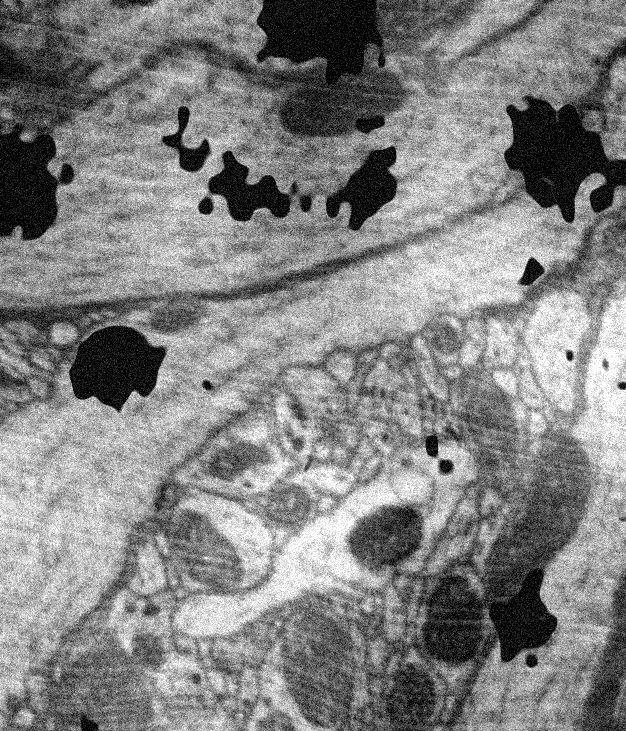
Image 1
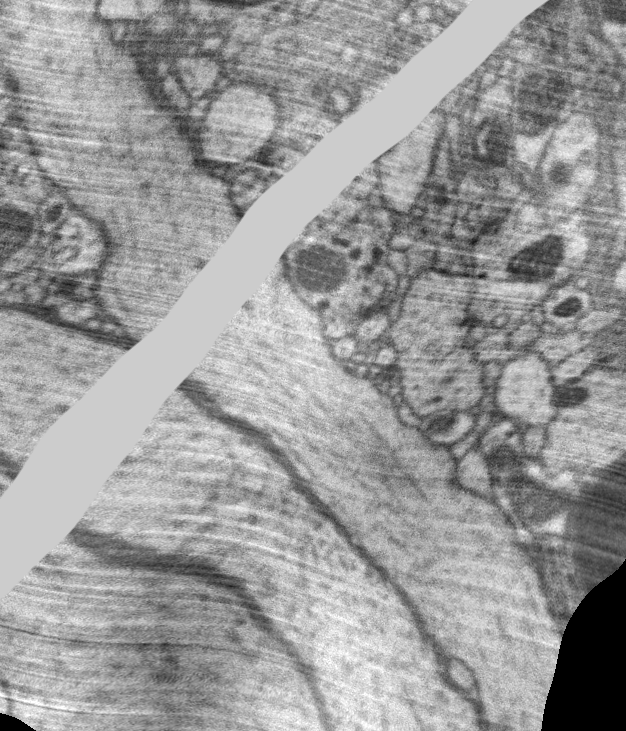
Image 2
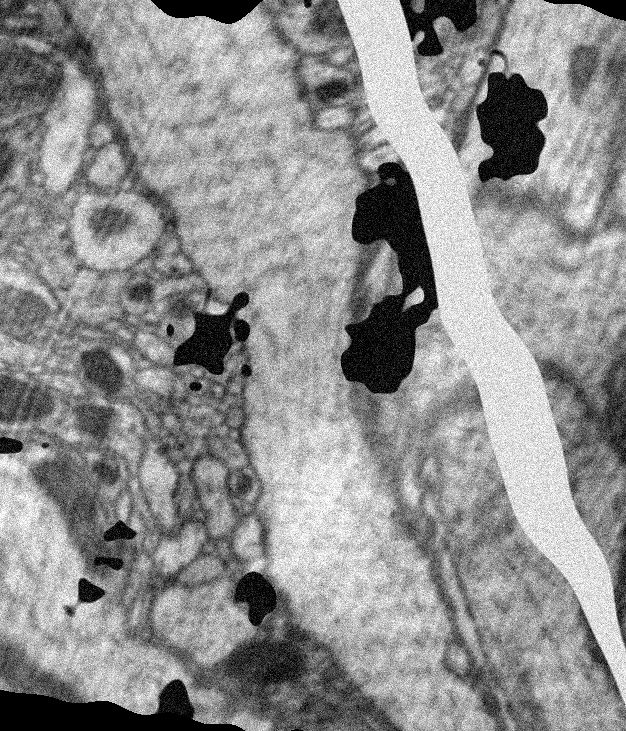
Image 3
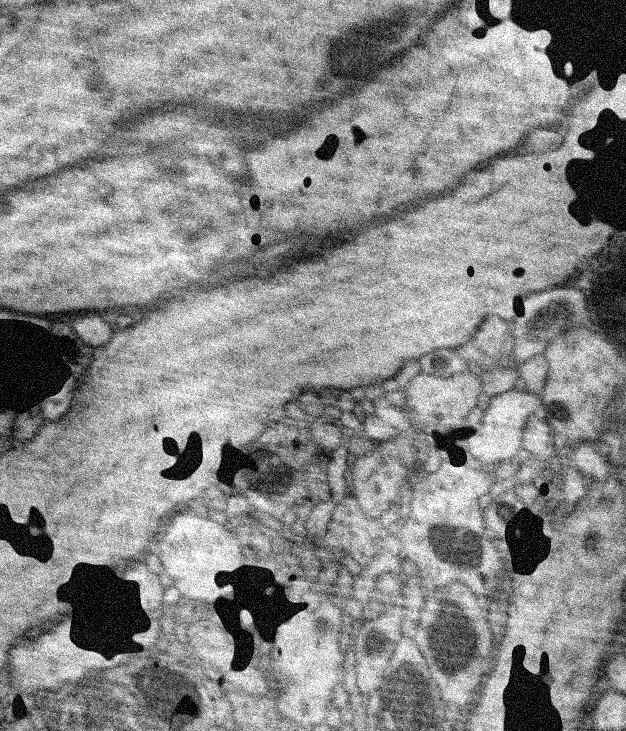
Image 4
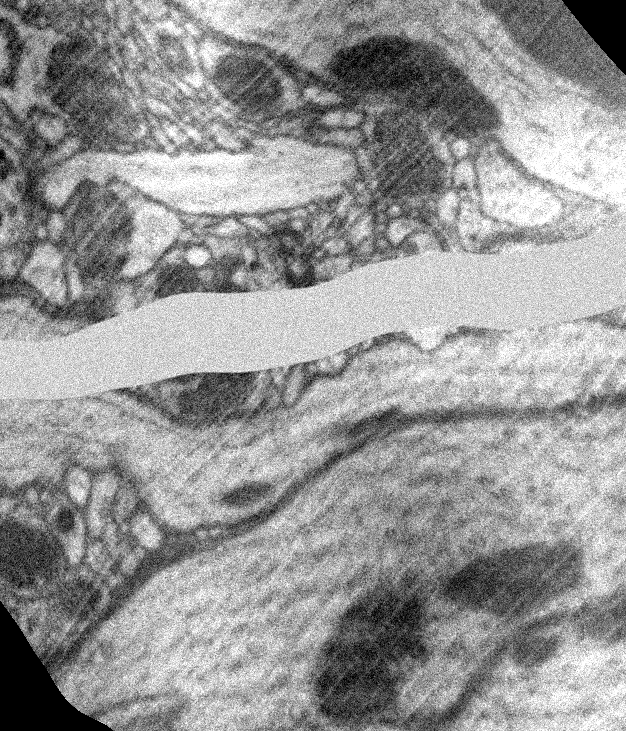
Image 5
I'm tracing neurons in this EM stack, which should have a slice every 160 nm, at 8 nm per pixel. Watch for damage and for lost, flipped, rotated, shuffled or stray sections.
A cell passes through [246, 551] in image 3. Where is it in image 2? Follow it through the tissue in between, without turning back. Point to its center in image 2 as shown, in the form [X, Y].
[473, 471]

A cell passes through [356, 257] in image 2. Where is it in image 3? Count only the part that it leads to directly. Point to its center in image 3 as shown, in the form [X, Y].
[183, 322]

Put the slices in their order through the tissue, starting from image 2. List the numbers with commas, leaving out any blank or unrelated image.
2, 4, 3, 1, 5

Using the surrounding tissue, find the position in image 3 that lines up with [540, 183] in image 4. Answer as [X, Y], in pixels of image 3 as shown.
[419, 624]

